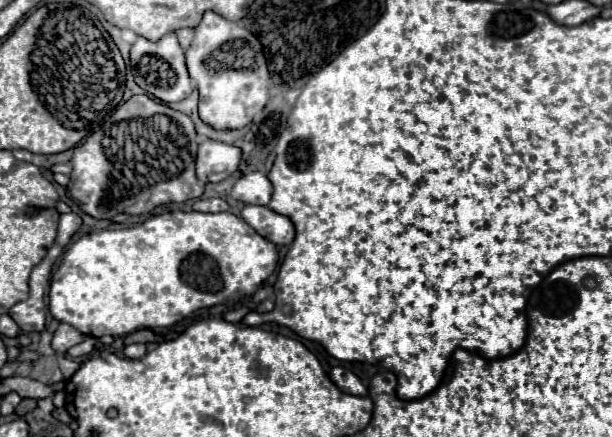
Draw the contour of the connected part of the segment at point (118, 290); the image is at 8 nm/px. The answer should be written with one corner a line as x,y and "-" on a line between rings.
168,211
152,215
130,229
94,231
72,243
52,273
50,313
56,321
68,323
84,335
128,335
138,329
170,327
190,313
224,303
232,295
252,295
278,265
278,249
258,235
244,219
224,213

